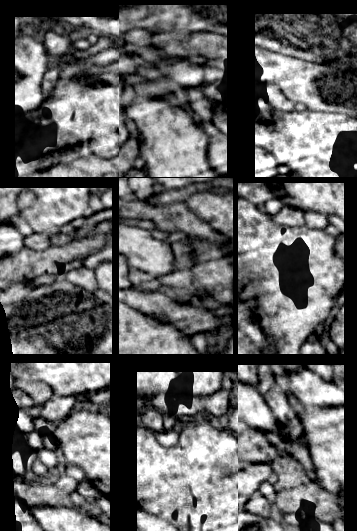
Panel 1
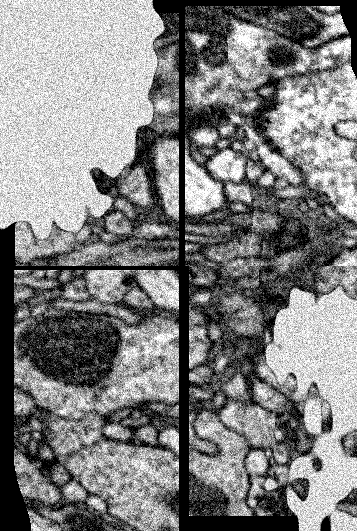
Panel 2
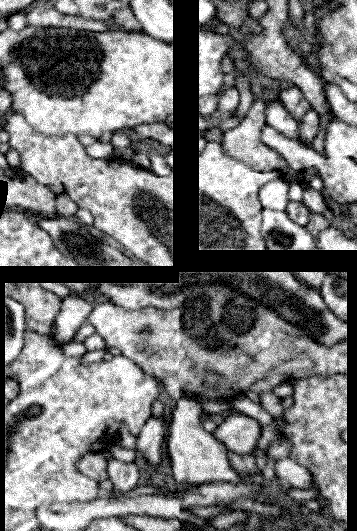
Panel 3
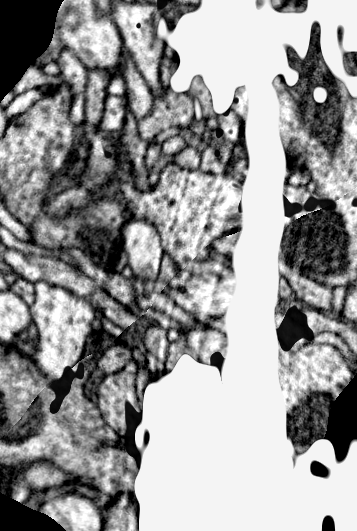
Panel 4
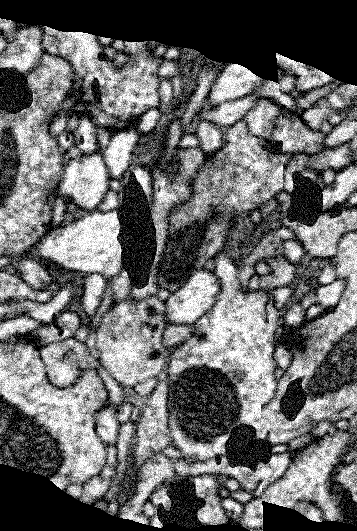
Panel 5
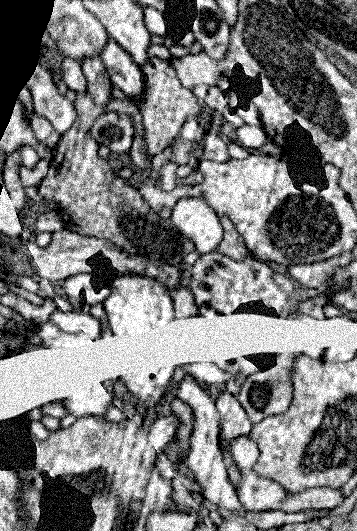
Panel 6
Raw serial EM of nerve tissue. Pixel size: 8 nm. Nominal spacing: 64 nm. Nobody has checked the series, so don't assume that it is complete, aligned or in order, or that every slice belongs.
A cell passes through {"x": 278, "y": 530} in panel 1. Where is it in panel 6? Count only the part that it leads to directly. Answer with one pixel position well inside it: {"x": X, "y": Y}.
{"x": 210, "y": 28}

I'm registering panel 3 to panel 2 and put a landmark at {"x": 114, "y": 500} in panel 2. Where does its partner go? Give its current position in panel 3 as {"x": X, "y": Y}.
{"x": 102, "y": 216}

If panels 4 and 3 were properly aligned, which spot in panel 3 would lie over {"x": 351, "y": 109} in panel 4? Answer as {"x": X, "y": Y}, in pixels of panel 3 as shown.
{"x": 120, "y": 224}

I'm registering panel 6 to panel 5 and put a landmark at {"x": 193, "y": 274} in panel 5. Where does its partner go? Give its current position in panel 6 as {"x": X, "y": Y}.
{"x": 176, "y": 229}

